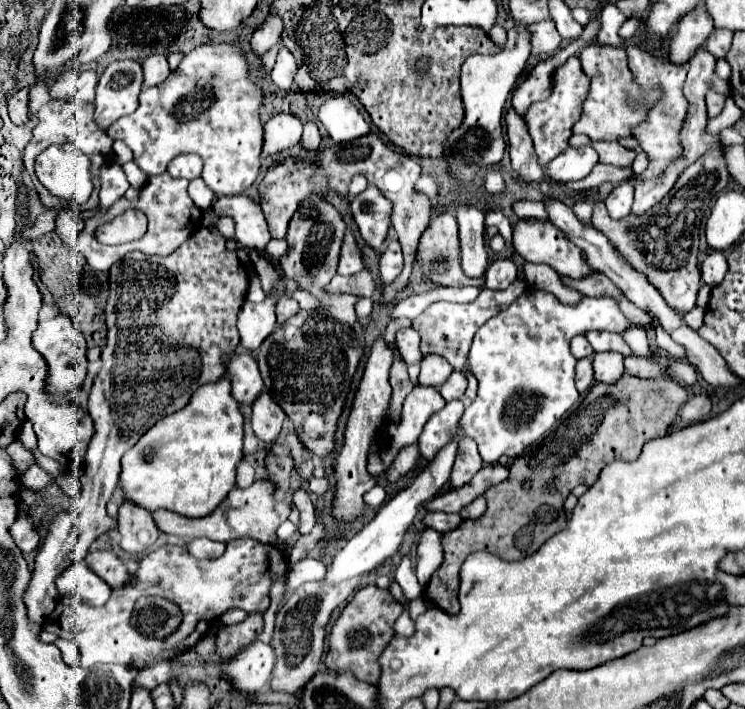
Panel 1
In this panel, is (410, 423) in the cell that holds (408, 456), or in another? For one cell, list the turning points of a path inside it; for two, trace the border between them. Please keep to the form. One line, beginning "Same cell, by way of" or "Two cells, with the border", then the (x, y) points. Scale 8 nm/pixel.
Two cells, with the border (387, 466), (392, 463), (392, 460), (395, 460), (396, 452), (399, 452), (400, 448), (407, 447), (407, 445), (412, 445), (413, 443), (418, 444)

